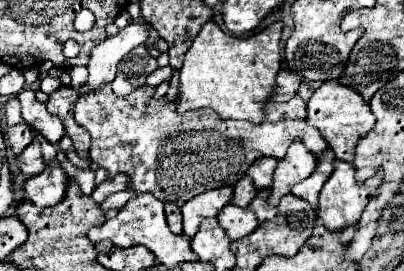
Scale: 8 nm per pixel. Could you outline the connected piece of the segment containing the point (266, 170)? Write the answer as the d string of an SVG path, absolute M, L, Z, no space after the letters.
M260 158L258 162L254 162L254 166L250 166L248 176L254 180L254 186L260 188L270 188L272 184L272 176L276 170L278 160L276 158Z

